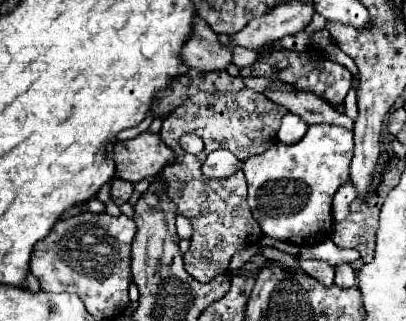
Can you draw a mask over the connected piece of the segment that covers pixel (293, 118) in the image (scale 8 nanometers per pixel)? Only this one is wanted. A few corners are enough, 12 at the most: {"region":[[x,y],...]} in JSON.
{"region":[[297,114],[283,116],[277,138],[295,144],[305,136],[309,124]]}

